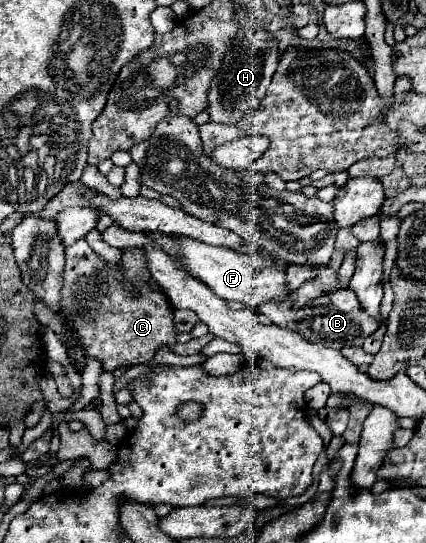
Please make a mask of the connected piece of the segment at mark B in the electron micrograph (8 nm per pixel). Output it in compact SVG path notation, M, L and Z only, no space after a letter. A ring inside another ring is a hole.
M339 289L339 291L327 293L323 297L313 299L307 305L303 307L303 311L307 311L305 313L307 317L299 319L295 325L297 325L299 335L313 343L323 343L333 349L343 349L345 345L361 345L363 339L379 327L377 319L371 319L367 313L363 313L355 293L351 289ZM307 305L311 305L311 309Z

